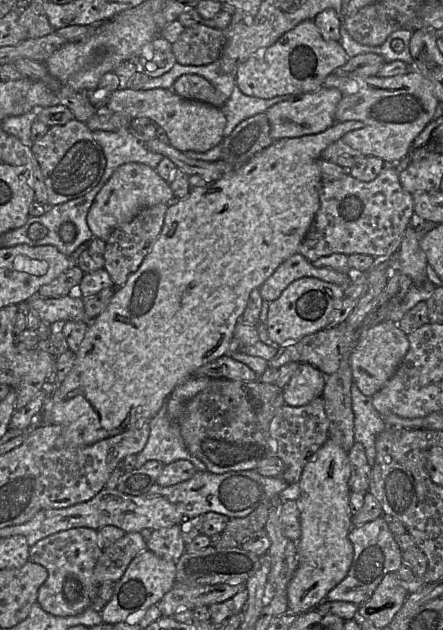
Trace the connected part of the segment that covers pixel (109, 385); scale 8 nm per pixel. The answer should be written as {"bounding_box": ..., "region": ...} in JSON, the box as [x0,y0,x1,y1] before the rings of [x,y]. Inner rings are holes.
{"bounding_box":[41,120,363,448],"region":[[[357,120],[335,122],[326,130],[316,134],[275,140],[270,146],[238,166],[228,176],[212,182],[207,187],[193,187],[185,198],[174,200],[169,204],[161,233],[152,249],[137,271],[129,276],[122,287],[116,289],[106,308],[95,319],[88,320],[88,329],[76,353],[73,368],[65,379],[58,383],[58,388],[50,395],[51,397],[48,394],[45,399],[41,412],[41,424],[58,424],[62,429],[61,435],[55,443],[56,448],[88,446],[104,438],[140,427],[146,422],[149,423],[149,420],[161,409],[176,386],[191,377],[201,366],[230,353],[235,345],[234,329],[245,310],[250,293],[253,289],[259,288],[282,262],[298,252],[299,246],[320,207],[319,191],[323,179],[317,161],[321,158],[321,152],[349,131],[363,127],[363,122]]]}

